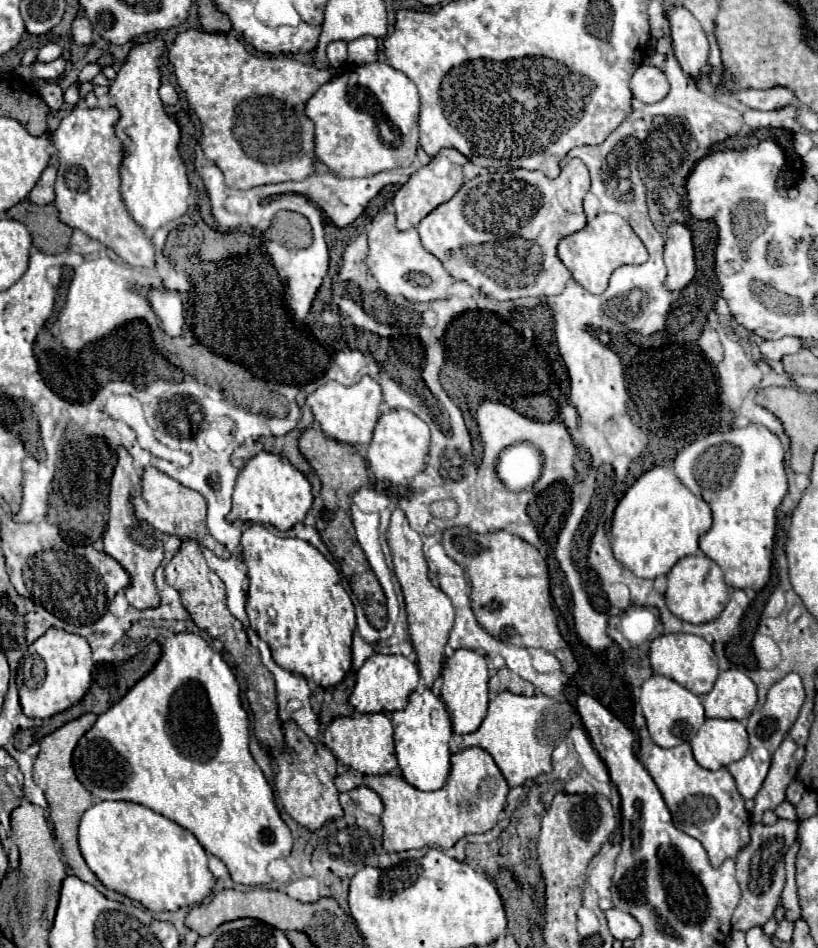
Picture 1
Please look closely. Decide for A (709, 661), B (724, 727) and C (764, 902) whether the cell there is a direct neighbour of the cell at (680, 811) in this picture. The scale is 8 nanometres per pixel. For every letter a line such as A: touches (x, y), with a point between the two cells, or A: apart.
A: apart
B: touches (699, 763)
C: touches (747, 844)

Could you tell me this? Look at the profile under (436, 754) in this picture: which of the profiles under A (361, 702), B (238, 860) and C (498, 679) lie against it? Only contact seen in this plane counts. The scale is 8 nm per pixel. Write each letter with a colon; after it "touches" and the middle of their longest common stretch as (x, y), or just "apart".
A: touches (406, 705)
B: apart
C: apart

